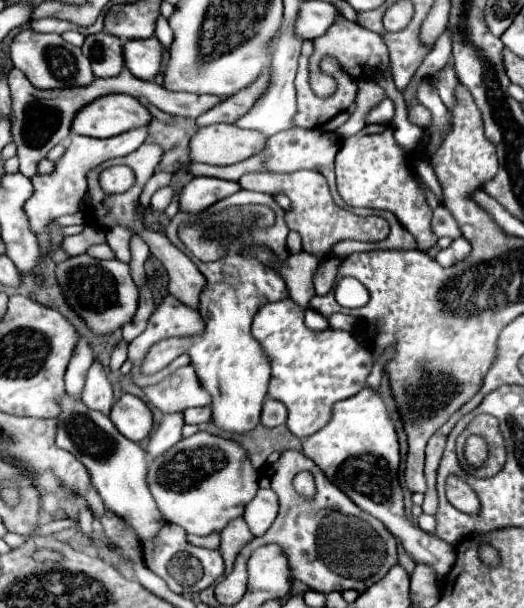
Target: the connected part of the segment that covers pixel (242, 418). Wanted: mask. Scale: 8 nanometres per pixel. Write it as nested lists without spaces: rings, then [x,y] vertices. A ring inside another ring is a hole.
[[[232,247],[228,257],[216,263],[202,263],[194,255],[190,255],[190,259],[206,277],[198,309],[206,327],[198,335],[168,337],[154,344],[144,357],[142,373],[152,375],[160,371],[169,364],[171,355],[190,355],[202,385],[208,387],[212,395],[212,421],[230,433],[252,431],[260,423],[272,369],[260,343],[252,337],[250,325],[262,305],[286,299],[288,287],[276,269],[244,255],[240,247]]]

